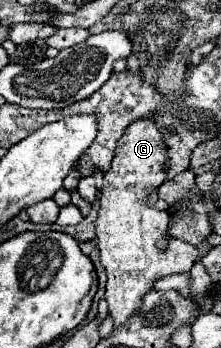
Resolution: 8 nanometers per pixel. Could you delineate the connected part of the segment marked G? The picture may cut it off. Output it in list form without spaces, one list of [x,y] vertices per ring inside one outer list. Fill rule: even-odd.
[[[152,114],[148,118],[134,120],[126,128],[126,132],[122,134],[122,138],[116,144],[114,160],[112,160],[110,168],[104,172],[104,186],[100,190],[100,210],[98,210],[98,220],[96,220],[96,240],[98,240],[98,248],[100,248],[100,262],[108,272],[106,302],[110,306],[110,316],[114,320],[114,328],[120,328],[126,322],[126,318],[134,316],[142,308],[144,296],[150,290],[154,290],[154,284],[160,278],[164,278],[168,274],[188,274],[200,254],[196,246],[190,246],[186,242],[180,242],[180,240],[168,236],[168,232],[166,232],[168,230],[168,212],[166,210],[158,210],[156,206],[144,204],[146,190],[160,186],[166,180],[166,174],[164,174],[166,156],[168,156],[168,148],[166,148],[162,130],[158,126],[158,114]],[[162,238],[168,242],[166,250],[160,250],[156,246],[156,242]]]

